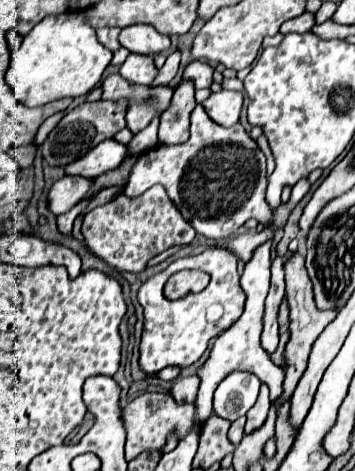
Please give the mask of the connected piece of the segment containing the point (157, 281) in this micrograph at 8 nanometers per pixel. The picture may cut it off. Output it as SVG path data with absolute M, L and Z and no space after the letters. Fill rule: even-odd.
M205 250L199 256L185 256L169 264L163 272L147 278L139 292L137 300L143 308L143 334L139 344L139 368L151 376L167 366L179 366L187 368L193 362L197 362L203 352L207 350L207 344L211 338L219 336L223 330L227 330L239 316L245 304L245 292L239 284L239 272L237 272L237 260L227 250ZM179 270L203 270L211 276L209 286L199 294L189 294L181 300L167 300L163 296L163 286Z

